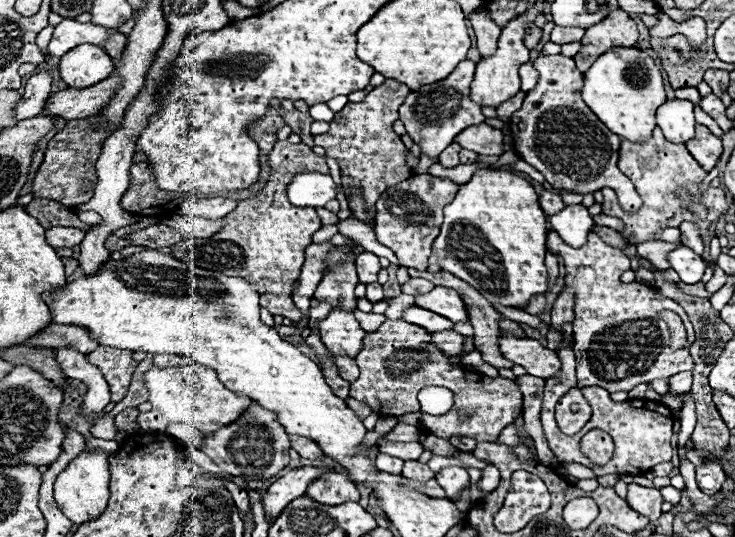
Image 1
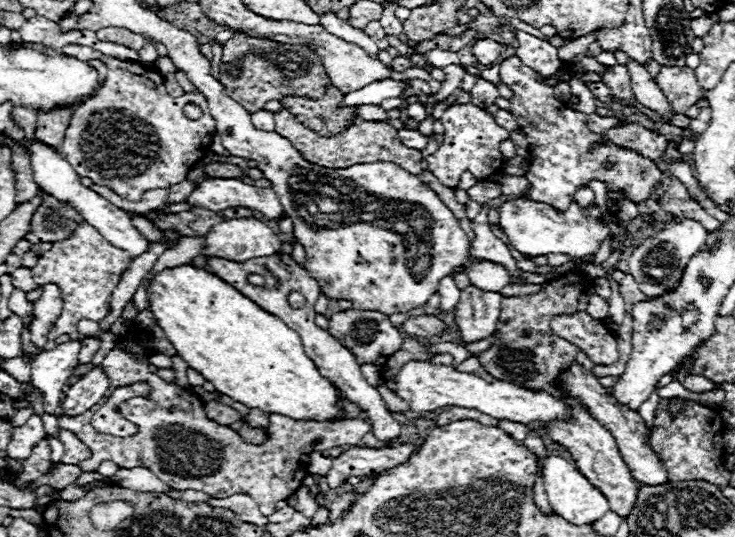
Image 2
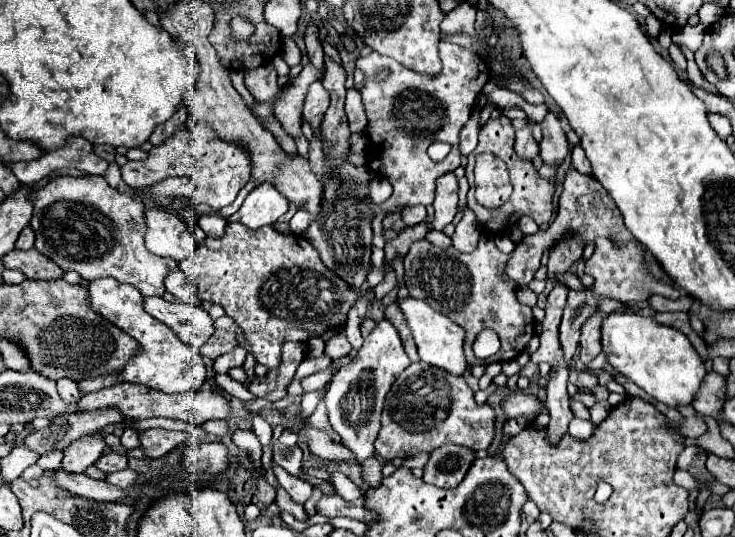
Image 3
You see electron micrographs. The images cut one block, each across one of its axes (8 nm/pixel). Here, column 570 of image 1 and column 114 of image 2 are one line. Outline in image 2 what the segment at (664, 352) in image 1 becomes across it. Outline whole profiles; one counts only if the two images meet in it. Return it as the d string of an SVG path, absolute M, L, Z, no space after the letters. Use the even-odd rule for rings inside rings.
M86 222L80 224L78 230L68 240L60 240L52 246L52 250L44 252L38 258L38 264L32 268L32 276L36 284L58 284L62 288L62 300L64 300L62 314L54 322L48 340L56 340L62 334L68 334L70 340L78 340L78 342L84 340L86 336L78 330L78 322L82 318L100 322L110 314L112 292L130 264L132 258L124 250L114 248L98 234L96 228L92 228Z

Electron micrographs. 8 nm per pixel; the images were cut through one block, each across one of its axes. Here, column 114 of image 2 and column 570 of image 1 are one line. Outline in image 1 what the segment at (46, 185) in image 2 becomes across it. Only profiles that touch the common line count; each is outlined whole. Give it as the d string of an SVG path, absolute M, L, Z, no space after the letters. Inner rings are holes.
M578 204L566 206L562 212L550 216L550 224L568 246L582 248L594 226L594 220L588 214L588 210L582 204Z

